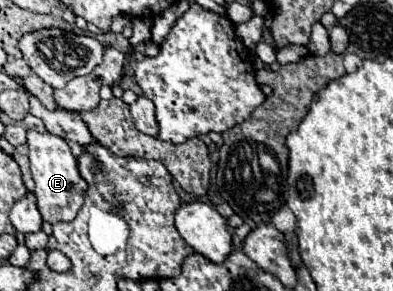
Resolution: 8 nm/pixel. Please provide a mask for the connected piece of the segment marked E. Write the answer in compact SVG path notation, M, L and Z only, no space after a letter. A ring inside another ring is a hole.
M28 131L28 147L30 147L32 179L36 183L34 195L42 219L52 225L58 221L72 221L84 203L86 181L78 175L78 161L72 155L68 143L52 133Z

